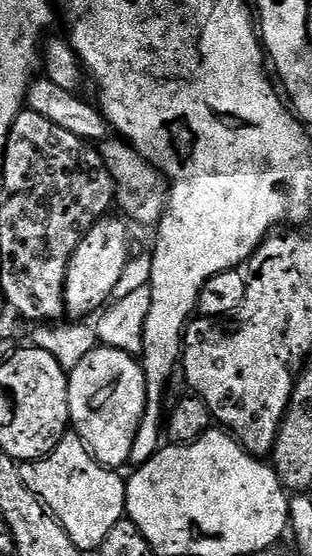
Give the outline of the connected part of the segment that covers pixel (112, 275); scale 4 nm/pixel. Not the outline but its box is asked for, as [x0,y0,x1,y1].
[62,218,132,320]

